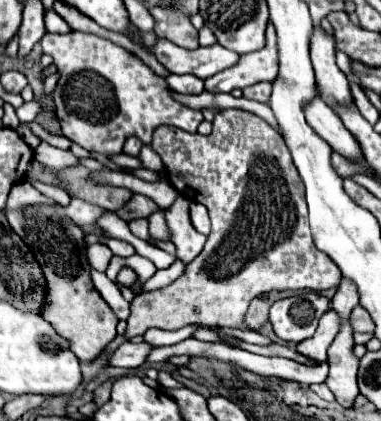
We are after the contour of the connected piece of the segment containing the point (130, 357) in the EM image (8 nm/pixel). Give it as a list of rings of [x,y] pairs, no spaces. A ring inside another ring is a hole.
[[[127,341],[113,353],[111,365],[115,365],[115,367],[139,367],[145,363],[145,359],[151,351],[153,351],[153,345],[149,345],[145,341],[137,343],[137,345]]]

